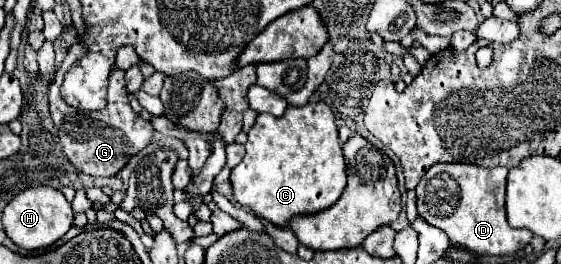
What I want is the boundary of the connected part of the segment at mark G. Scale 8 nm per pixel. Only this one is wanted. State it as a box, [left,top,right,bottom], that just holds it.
[49,42,153,176]

